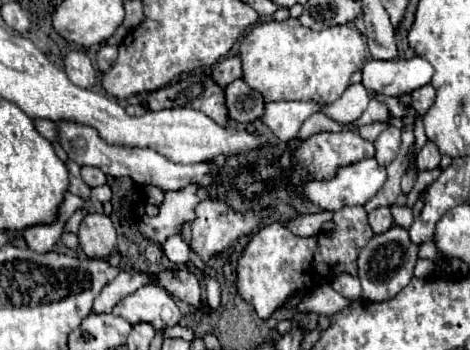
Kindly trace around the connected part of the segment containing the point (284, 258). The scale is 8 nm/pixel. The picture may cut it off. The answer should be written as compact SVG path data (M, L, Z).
M362 206L342 208L334 214L334 232L332 234L316 234L312 238L294 236L288 228L280 222L262 228L258 234L242 250L236 266L236 286L240 296L250 302L260 318L270 318L274 310L282 308L284 302L294 292L312 290L324 282L330 282L332 274L346 272L350 276L358 274L358 254L366 246L366 242L374 236L372 228L368 226L366 212Z

